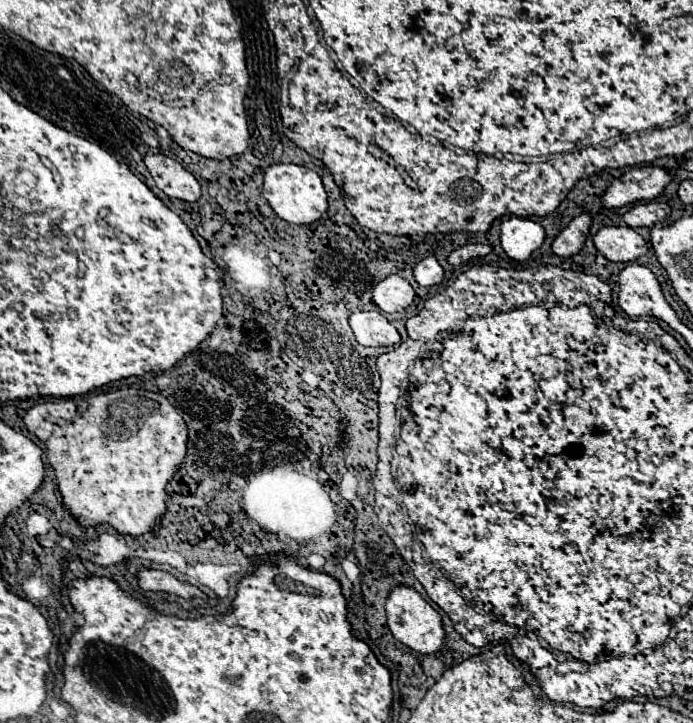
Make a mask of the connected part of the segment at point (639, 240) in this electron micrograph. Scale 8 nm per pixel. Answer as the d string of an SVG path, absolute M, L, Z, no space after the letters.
M604 226L594 236L594 246L598 252L612 262L632 262L648 252L644 238L632 228Z

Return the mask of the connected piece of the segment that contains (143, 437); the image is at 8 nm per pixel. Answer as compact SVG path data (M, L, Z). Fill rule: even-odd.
M116 390L32 406L24 416L26 428L46 446L48 462L56 472L62 504L84 528L108 524L118 534L142 536L152 532L166 514L166 484L186 458L188 428L170 400L148 390Z

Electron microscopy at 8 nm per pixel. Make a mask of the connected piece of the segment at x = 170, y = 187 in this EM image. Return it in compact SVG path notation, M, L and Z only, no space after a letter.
M146 154L144 164L152 174L156 186L170 198L178 198L184 202L196 202L200 198L198 180L182 168L180 162L164 156L164 154Z

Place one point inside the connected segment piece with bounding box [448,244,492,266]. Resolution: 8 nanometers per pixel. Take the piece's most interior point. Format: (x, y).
(465, 253)

